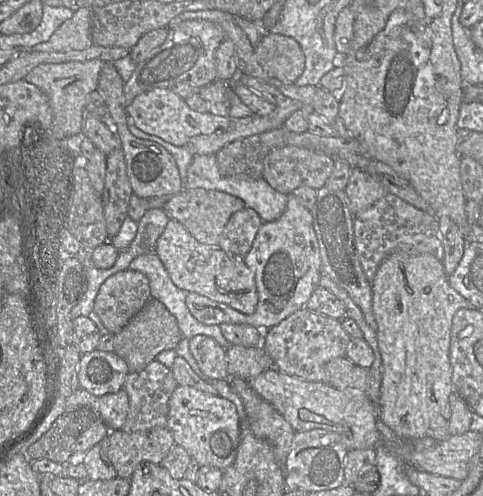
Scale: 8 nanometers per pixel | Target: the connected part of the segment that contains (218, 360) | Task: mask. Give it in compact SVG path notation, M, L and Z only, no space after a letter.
M197 335L189 339L189 351L201 373L209 379L228 379L225 350L209 336Z

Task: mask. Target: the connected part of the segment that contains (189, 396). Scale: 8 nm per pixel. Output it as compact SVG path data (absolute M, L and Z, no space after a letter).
M178 385L168 401L166 428L171 432L174 443L184 448L199 466L224 470L235 459L240 439L240 419L235 405L223 397Z

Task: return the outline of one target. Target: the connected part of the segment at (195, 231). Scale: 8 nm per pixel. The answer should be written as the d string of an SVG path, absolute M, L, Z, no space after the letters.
M198 188L182 190L168 199L162 209L170 219L181 223L198 242L218 246L231 216L245 207L244 201L238 197L218 190Z

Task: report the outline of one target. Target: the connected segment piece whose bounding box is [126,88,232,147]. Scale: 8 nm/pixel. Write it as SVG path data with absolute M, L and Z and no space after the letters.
M154 89L134 98L126 106L129 120L141 131L157 136L162 140L177 146L188 146L190 141L200 135L210 135L227 128L232 119L213 115L209 112L201 113L191 109L183 98L167 89Z

